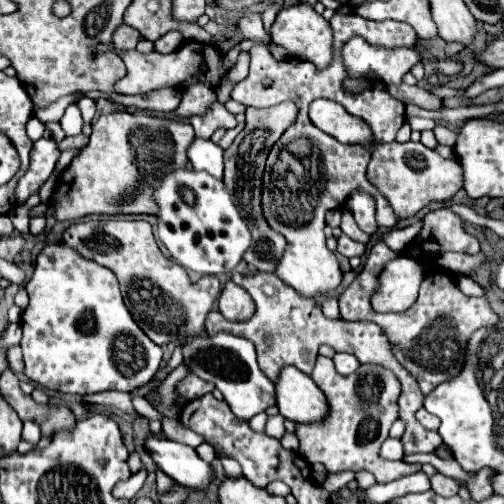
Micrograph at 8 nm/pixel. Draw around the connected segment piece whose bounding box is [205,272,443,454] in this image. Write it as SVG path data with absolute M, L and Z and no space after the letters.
M255 272L249 276L243 274L233 274L231 278L239 280L237 284L245 288L253 302L257 304L257 312L251 320L247 322L229 322L221 314L209 314L205 328L207 334L219 334L227 332L233 336L247 338L255 344L257 350L257 362L261 372L271 380L277 382L281 370L285 366L295 366L301 372L310 375L313 371L315 359L318 356L318 347L321 344L331 346L335 352L347 352L353 354L361 364L379 364L387 370L391 370L399 382L401 382L401 396L399 396L399 420L405 422L405 432L401 436L401 444L405 454L413 452L435 452L435 448L443 442L437 432L425 430L417 420L415 412L423 406L423 394L419 390L419 384L413 380L413 376L395 360L387 336L377 328L377 324L369 322L345 322L345 320L329 320L323 316L321 306L315 300L299 296L293 288L285 286L275 274L265 274L265 272Z

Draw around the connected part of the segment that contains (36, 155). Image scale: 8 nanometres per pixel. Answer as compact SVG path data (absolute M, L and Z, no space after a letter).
M39 138L37 142L33 142L29 172L17 184L17 202L25 202L31 194L39 192L39 188L51 176L55 162L59 160L59 154L61 152L59 152L55 140Z

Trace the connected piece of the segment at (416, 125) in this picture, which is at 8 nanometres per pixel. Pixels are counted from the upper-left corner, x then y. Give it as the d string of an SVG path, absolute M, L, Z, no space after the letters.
M420 117L408 118L408 124L410 125L412 131L424 131L433 130L436 126L436 122L432 119L425 119Z

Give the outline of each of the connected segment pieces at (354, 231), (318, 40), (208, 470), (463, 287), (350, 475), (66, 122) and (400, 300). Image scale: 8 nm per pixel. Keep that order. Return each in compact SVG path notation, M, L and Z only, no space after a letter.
M343 212L341 230L343 230L343 234L347 234L349 238L353 238L353 240L357 240L357 242L363 242L363 244L369 242L369 234L365 234L365 232L357 226L357 222L353 220L353 214L349 214L349 212Z
M297 4L297 6L281 10L271 26L271 38L275 44L283 46L289 54L293 54L297 58L305 58L307 62L313 62L317 70L329 66L333 60L331 24L323 16L319 16L309 4Z
M149 434L147 450L167 476L191 490L207 490L215 476L213 466L201 460L197 450L191 446Z
M459 276L457 278L457 286L467 296L485 296L485 290L475 280L471 280L469 276Z
M352 471L329 474L322 487L329 492L337 492L340 488L346 486L354 478L355 473Z
M71 104L71 106L65 110L65 114L63 114L63 118L61 118L59 124L61 124L65 136L77 136L77 134L81 134L83 118L81 118L81 112L79 112L77 104Z
M405 255L387 264L381 272L381 284L373 294L371 302L377 312L401 312L413 306L417 300L421 276L425 274L425 264Z

